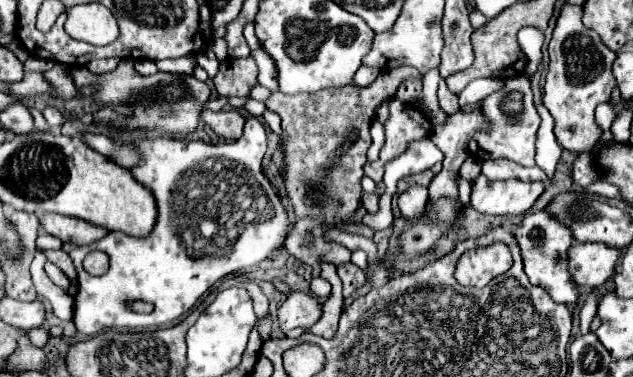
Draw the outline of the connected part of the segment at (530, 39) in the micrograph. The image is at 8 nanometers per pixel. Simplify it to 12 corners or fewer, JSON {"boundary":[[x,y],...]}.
{"boundary":[[537,28],[519,32],[527,56],[527,76],[533,76],[541,60],[544,34]]}

